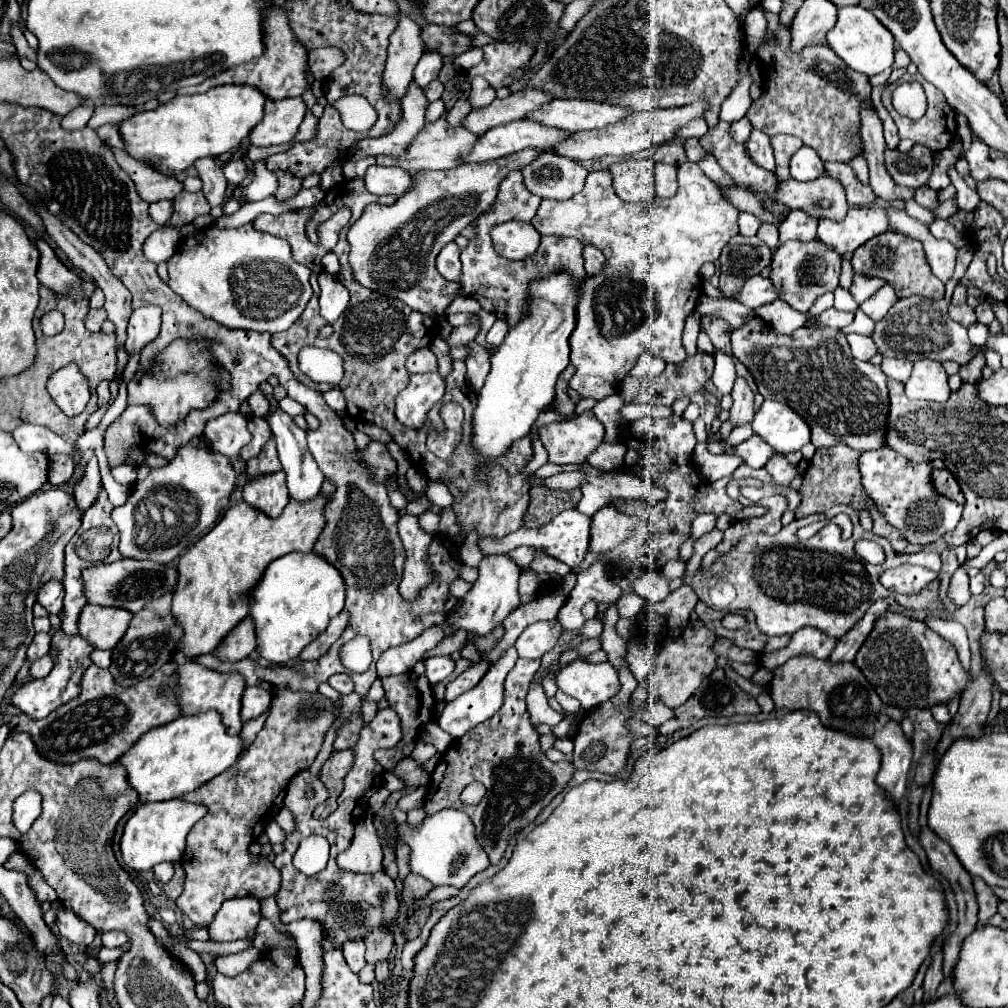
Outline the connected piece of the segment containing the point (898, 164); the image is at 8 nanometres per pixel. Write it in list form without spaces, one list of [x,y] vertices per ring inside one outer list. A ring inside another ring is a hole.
[[[914,144],[914,148],[906,154],[898,150],[886,150],[886,170],[900,186],[916,190],[928,184],[928,178],[932,174],[932,164],[934,164],[934,154],[930,152],[930,148],[924,148],[922,144]]]

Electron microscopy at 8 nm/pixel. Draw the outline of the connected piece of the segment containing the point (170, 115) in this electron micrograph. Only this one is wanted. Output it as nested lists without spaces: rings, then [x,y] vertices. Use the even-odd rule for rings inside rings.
[[[216,86],[204,94],[176,96],[156,110],[138,112],[120,124],[128,154],[162,174],[178,174],[198,158],[214,158],[240,146],[264,118],[266,96],[250,86]]]

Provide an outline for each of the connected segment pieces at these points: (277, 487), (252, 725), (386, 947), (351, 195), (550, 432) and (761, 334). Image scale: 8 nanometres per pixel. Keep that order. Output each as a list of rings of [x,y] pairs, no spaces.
[[[284,472],[248,480],[246,488],[244,488],[244,500],[252,508],[264,512],[266,516],[278,518],[282,514],[284,506],[290,502]]]
[[[266,710],[264,714],[260,714],[260,716],[256,716],[256,718],[248,720],[248,722],[244,722],[240,736],[244,738],[244,746],[246,746],[246,748],[248,748],[248,746],[250,746],[250,742],[256,738],[256,734],[258,734],[258,732],[260,732],[260,728],[264,726],[266,718],[268,718],[268,710]]]
[[[388,930],[370,932],[364,938],[364,944],[366,944],[366,962],[372,962],[372,964],[386,962],[390,956],[390,950],[394,946],[394,936]]]
[[[344,180],[340,182],[338,186],[334,186],[332,190],[326,192],[324,200],[314,204],[314,220],[328,220],[334,212],[338,212],[340,208],[350,208],[352,212],[352,218],[350,220],[357,220],[358,216],[362,214],[362,210],[368,206],[368,204],[394,204],[396,202],[396,196],[372,196],[366,188],[364,188],[364,182],[362,180]]]
[[[586,411],[579,414],[573,421],[554,422],[548,426],[542,426],[538,430],[540,440],[548,452],[550,464],[584,464],[586,456],[598,448],[604,440],[604,426],[598,421],[594,413]]]
[[[756,316],[732,332],[732,354],[752,372],[758,392],[764,398],[792,404],[808,420],[816,448],[844,444],[864,452],[886,446],[886,376],[878,366],[854,360],[840,330],[824,328],[820,332],[820,328],[798,328],[790,336],[780,336]]]

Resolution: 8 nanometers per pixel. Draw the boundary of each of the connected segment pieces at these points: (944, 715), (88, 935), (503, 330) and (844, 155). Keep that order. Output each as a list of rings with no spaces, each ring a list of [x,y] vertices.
[[[945,704],[933,706],[930,710],[934,719],[939,723],[946,724],[952,720],[948,707]]]
[[[62,908],[58,912],[58,930],[64,938],[68,938],[70,942],[76,942],[76,944],[92,944],[94,936],[96,936],[96,930],[86,922],[82,920],[80,916],[76,916],[72,910],[68,908]]]
[[[496,320],[496,324],[490,328],[490,332],[488,332],[488,338],[486,338],[486,340],[488,340],[492,346],[500,346],[500,344],[504,342],[506,334],[508,334],[508,326],[506,326],[504,322]]]
[[[764,12],[766,20],[768,20],[768,38],[764,42],[764,46],[758,50],[758,58],[762,60],[764,68],[762,68],[762,96],[758,100],[752,102],[752,106],[746,112],[746,118],[752,122],[752,126],[768,136],[776,136],[776,134],[790,134],[790,136],[798,136],[804,146],[810,146],[812,150],[816,150],[816,154],[822,158],[822,162],[848,162],[850,158],[854,158],[858,152],[852,150],[854,146],[862,146],[860,140],[860,98],[868,98],[870,96],[870,82],[864,74],[854,72],[852,68],[848,68],[834,52],[832,48],[818,46],[818,48],[804,48],[804,52],[800,54],[792,54],[790,52],[790,30],[782,28],[778,24],[778,16]]]

